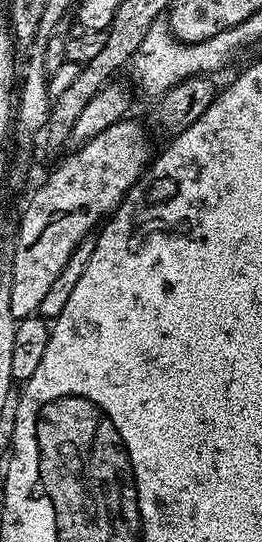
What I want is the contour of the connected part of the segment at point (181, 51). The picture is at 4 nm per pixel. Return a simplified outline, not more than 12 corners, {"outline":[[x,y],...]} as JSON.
{"outline":[[151,24],[131,60],[143,93],[160,96],[216,75],[241,49],[236,28],[180,42]]}

